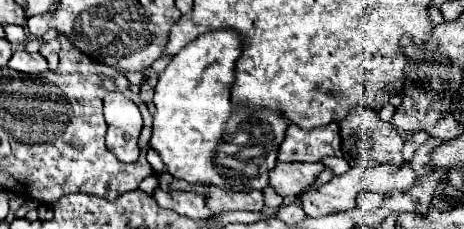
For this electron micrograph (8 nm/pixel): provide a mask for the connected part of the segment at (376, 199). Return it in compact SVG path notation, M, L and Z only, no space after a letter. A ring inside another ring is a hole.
M368 191L360 193L358 199L356 199L356 205L358 205L360 209L364 209L364 211L376 211L376 209L382 207L382 203L384 203L384 195L368 193Z

